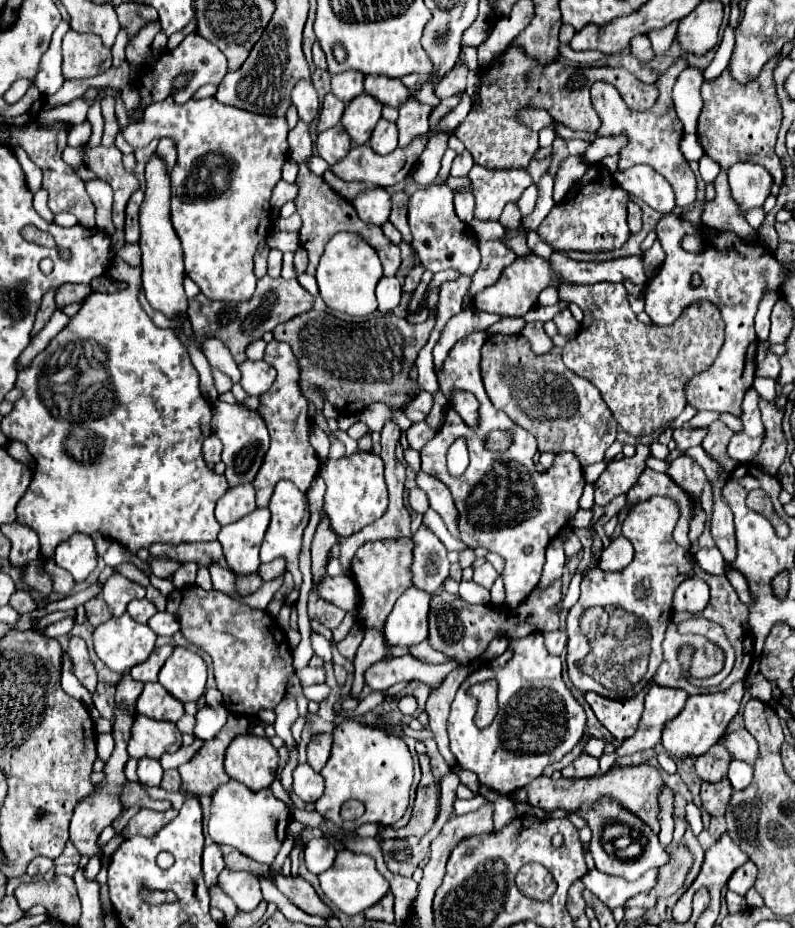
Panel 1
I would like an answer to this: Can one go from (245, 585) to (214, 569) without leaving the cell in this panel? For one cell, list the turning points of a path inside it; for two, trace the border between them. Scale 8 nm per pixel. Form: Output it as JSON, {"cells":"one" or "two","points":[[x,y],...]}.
{"cells":"two","points":[[236,575],[236,593],[241,598]]}

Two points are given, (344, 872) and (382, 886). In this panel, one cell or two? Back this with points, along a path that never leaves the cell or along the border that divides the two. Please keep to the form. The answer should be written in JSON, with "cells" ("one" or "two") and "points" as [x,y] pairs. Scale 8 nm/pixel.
{"cells":"one","points":[[363,885]]}

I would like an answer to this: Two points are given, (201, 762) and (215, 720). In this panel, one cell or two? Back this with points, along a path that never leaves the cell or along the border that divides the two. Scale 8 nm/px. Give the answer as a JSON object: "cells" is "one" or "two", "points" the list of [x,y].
{"cells":"two","points":[[202,741],[215,738],[221,731],[221,728],[227,723],[230,715]]}

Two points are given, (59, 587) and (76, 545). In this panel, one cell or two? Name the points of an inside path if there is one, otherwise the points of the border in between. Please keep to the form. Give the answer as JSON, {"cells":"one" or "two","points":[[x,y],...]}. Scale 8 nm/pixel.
{"cells":"two","points":[[52,558],[57,566],[64,568],[65,570],[67,570],[67,572],[69,572],[69,574],[71,574],[71,576],[76,580],[77,584]]}

